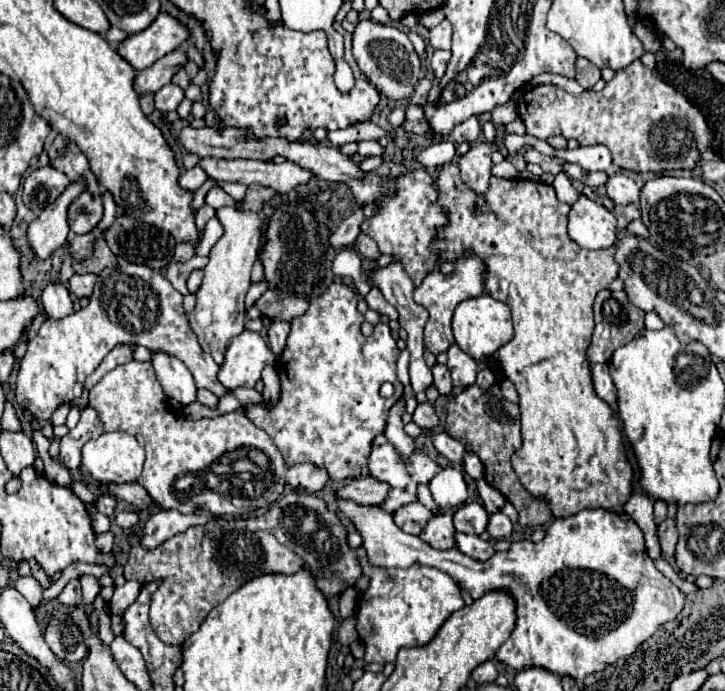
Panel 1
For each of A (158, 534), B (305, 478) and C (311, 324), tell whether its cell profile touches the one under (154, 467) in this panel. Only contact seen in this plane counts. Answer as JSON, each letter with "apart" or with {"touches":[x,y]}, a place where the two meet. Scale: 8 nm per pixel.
{"A":{"touches":[189,512]},"B":{"touches":[285,475]},"C":{"touches":[269,436]}}

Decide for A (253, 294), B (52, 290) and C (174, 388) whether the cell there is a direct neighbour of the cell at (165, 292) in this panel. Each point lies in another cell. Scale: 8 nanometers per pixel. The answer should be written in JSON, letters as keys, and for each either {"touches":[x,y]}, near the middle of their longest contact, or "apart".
{"A":"apart","B":{"touches":[61,318]},"C":{"touches":[182,362]}}

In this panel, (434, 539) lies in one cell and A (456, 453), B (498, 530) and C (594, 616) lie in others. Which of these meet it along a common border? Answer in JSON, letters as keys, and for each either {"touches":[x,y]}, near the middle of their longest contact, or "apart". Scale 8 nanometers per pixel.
{"A":"apart","B":"apart","C":{"touches":[433,547]}}

